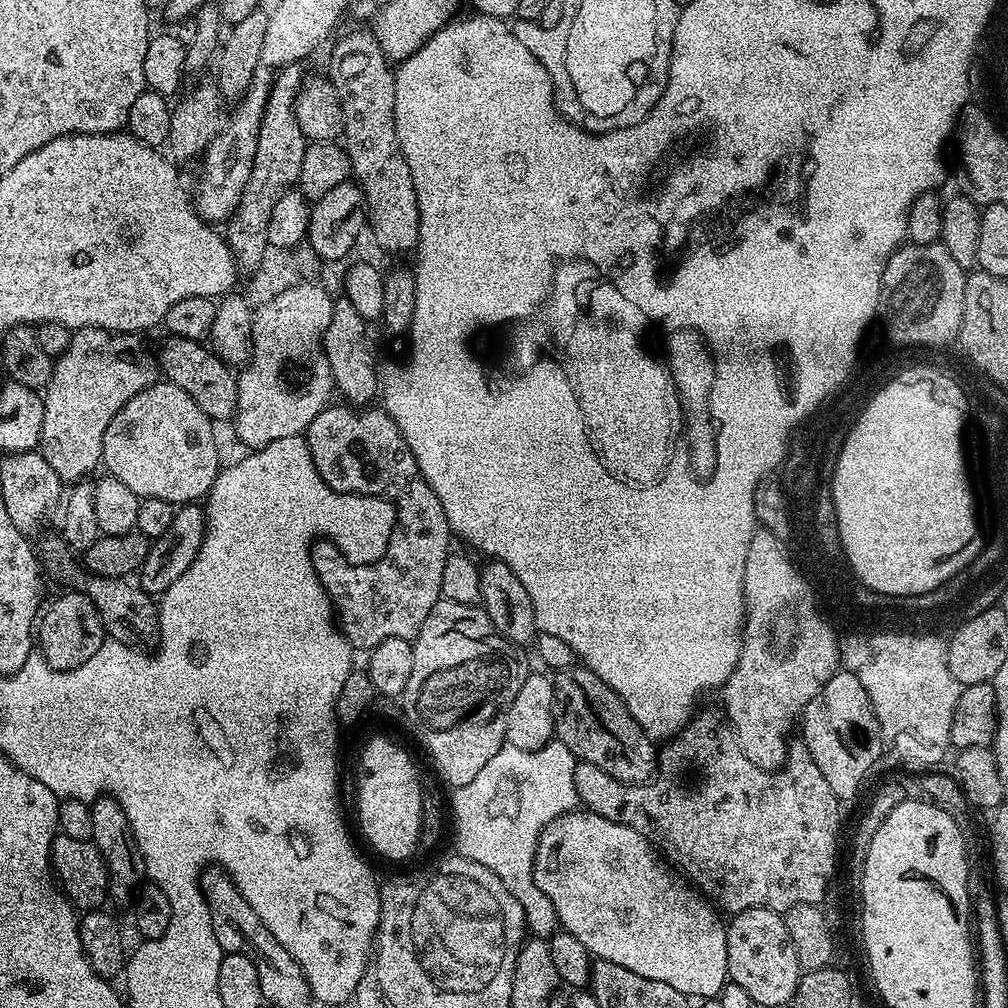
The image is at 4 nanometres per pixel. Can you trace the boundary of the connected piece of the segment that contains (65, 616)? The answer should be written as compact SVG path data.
M68 590L52 605L43 609L38 620L38 652L56 672L69 672L86 658L94 658L94 654L104 645L106 633L100 620L98 610L90 602L90 598L80 590Z

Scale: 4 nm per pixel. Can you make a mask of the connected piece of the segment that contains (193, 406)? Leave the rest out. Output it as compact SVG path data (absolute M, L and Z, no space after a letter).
M167 382L149 384L134 394L134 398L130 398L130 402L126 402L126 406L114 414L110 426L106 426L103 467L108 467L107 475L118 478L118 482L123 482L134 495L141 498L162 498L177 506L203 501L222 467L215 453L212 423L198 402L186 394L186 390Z

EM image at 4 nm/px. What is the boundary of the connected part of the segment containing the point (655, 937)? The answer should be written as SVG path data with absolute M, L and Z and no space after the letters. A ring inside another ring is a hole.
M587 810L568 812L542 830L532 873L536 885L554 902L563 931L578 938L596 960L609 960L642 974L642 978L666 982L666 986L674 986L689 998L714 998L724 987L728 969L725 921L718 918L719 913L705 897L665 863L661 853L638 830Z

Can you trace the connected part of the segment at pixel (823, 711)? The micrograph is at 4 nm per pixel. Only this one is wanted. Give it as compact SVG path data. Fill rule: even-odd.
M855 671L836 673L810 698L802 713L802 739L810 750L822 778L830 782L830 790L848 802L860 792L864 779L872 772L872 767L880 760L880 752L885 751L884 737L880 735L880 717L872 706L866 686L862 686Z

